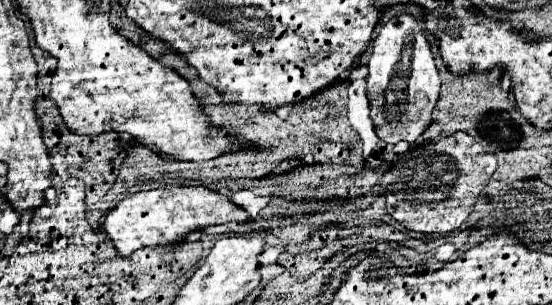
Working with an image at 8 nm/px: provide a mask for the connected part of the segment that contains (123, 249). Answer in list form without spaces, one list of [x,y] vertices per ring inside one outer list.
[[[167,186],[149,192],[131,194],[113,208],[103,224],[103,230],[115,242],[121,256],[129,256],[139,248],[163,248],[163,260],[173,260],[173,248],[185,242],[189,232],[227,222],[247,222],[249,214],[233,204],[227,196],[205,186]]]

